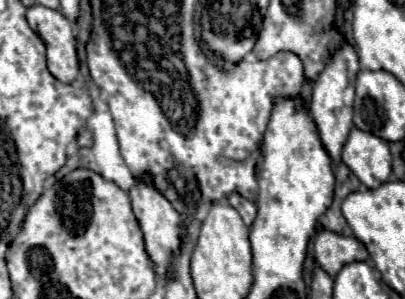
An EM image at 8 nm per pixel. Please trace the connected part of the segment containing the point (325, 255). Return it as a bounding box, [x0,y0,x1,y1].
[314,231,370,277]

